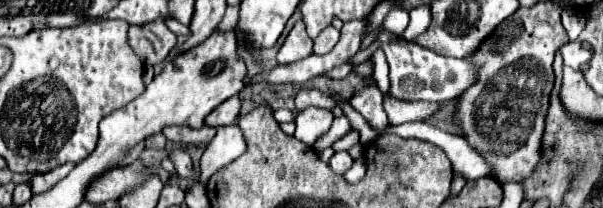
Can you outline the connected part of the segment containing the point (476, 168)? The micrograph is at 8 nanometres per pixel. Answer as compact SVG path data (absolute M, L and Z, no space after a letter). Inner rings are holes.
M408 122L400 126L388 126L384 132L398 134L402 138L420 138L420 140L428 140L440 146L446 152L446 156L452 160L454 170L464 174L467 181L489 177L493 174L492 168L488 168L488 162L484 162L484 158L476 150L472 150L472 146L462 136L448 134L432 124Z

